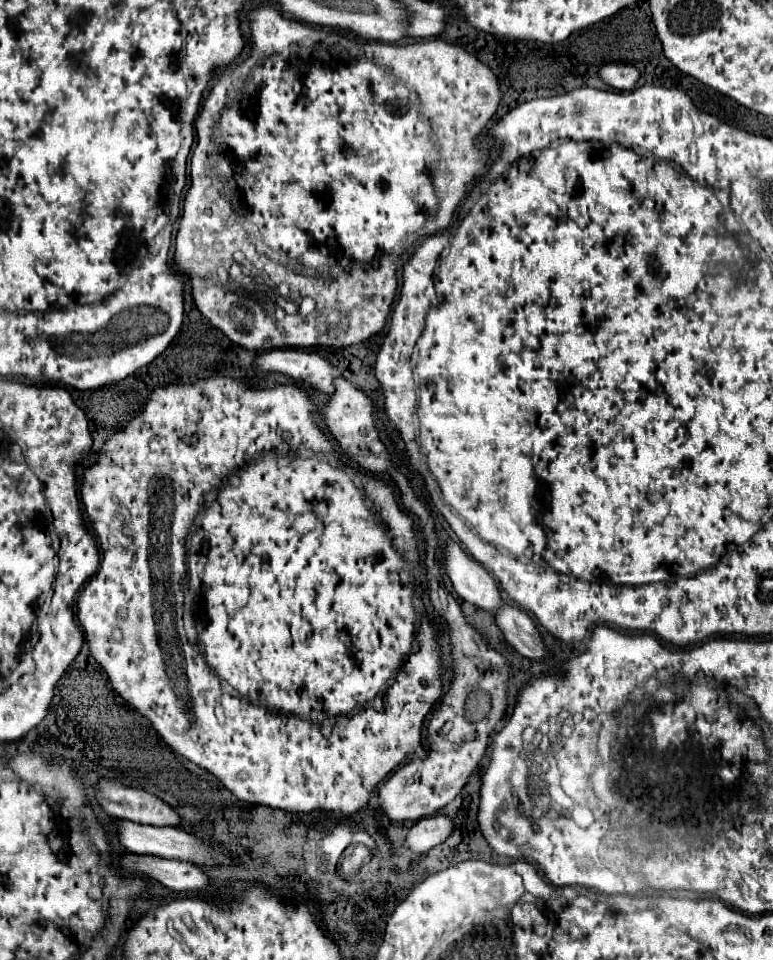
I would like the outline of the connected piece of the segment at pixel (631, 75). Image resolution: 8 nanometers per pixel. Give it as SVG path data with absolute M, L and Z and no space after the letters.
M605 63L597 71L599 79L617 91L631 91L637 85L639 71L627 63Z

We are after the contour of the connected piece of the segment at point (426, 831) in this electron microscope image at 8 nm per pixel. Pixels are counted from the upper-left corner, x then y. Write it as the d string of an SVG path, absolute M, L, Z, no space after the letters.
M433 815L433 817L425 817L419 819L409 831L407 837L403 841L403 845L413 851L415 855L427 853L429 849L433 849L435 845L443 843L449 833L453 831L453 821L445 815Z

